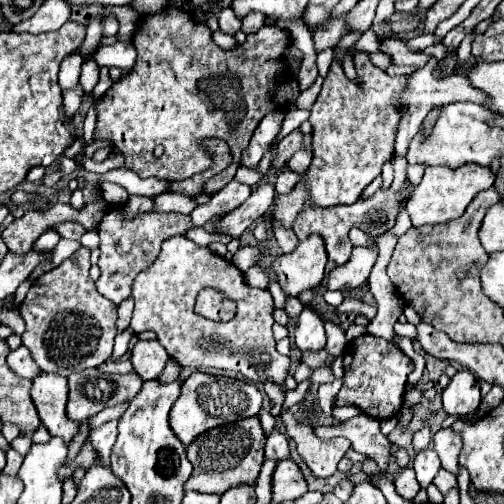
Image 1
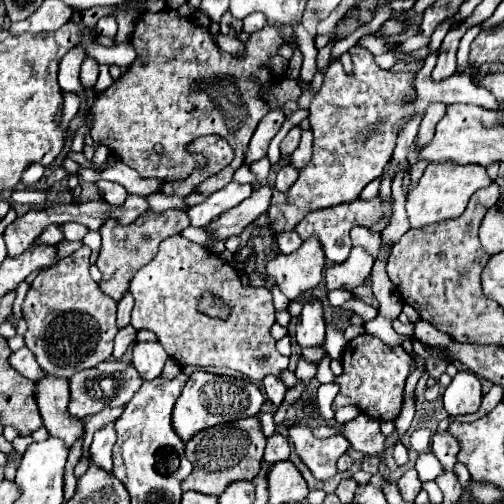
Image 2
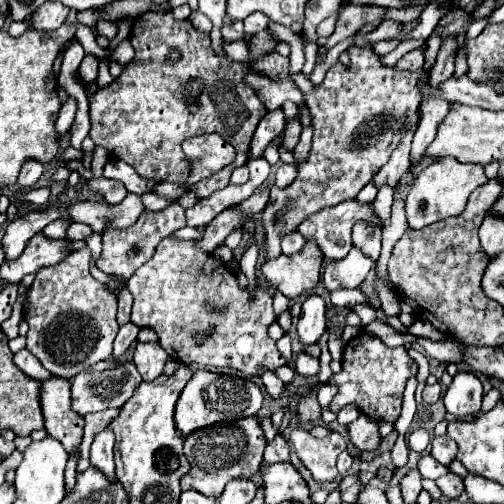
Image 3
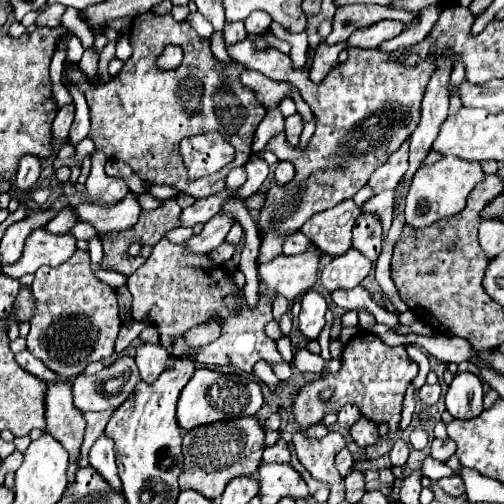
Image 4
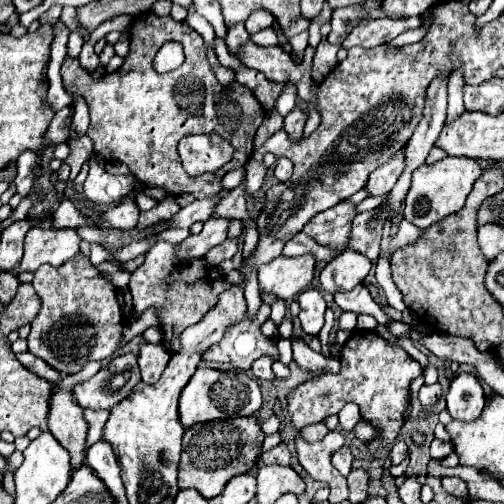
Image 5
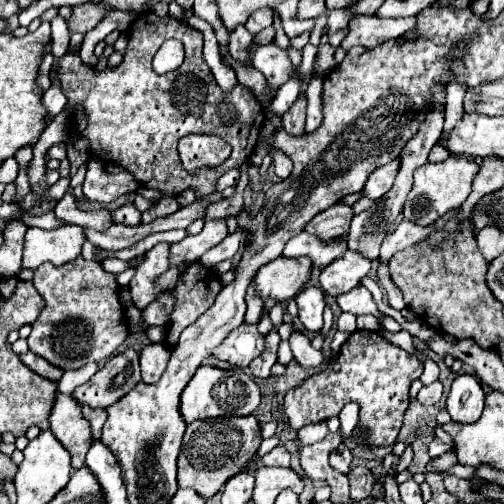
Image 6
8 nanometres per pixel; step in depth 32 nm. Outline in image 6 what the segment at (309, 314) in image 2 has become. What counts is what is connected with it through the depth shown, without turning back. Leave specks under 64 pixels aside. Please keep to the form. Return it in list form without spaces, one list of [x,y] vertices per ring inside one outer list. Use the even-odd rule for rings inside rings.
[[[306,286],[298,296],[296,296],[296,304],[300,308],[300,322],[304,324],[304,328],[308,332],[320,332],[322,328],[322,312],[324,312],[324,292],[316,286]]]

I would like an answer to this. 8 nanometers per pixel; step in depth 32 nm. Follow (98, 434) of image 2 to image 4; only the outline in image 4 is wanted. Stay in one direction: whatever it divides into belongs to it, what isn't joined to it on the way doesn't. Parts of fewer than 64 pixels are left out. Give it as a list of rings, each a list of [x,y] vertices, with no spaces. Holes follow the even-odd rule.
[[[106,432],[100,434],[98,440],[94,442],[94,446],[90,448],[90,466],[94,470],[98,470],[114,490],[122,490],[118,472],[116,472],[116,462],[114,462],[114,450],[112,448],[114,448],[112,438]]]

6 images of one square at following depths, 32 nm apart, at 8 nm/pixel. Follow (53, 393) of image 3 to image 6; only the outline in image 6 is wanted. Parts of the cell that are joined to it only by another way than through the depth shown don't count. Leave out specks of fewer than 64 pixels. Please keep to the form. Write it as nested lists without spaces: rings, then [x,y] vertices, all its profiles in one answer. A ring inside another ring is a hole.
[[[56,392],[50,412],[50,430],[70,452],[72,466],[82,468],[86,452],[92,446],[90,422],[82,416],[82,408],[72,396]]]

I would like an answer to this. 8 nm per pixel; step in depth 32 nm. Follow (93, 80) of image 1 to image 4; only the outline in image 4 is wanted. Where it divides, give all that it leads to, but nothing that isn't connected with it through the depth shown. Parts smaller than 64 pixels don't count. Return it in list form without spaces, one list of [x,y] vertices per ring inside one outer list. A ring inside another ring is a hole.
[[[84,50],[84,56],[82,56],[78,68],[82,70],[82,74],[86,74],[88,80],[94,80],[96,70],[98,70],[98,54],[94,50]]]

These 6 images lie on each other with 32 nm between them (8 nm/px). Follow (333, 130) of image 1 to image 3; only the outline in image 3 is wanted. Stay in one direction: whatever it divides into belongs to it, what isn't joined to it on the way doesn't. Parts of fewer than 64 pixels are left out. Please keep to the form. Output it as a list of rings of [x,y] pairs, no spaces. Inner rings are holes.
[[[360,46],[348,48],[348,54],[350,54],[352,66],[346,70],[340,62],[336,62],[326,72],[326,80],[318,88],[314,88],[312,82],[302,76],[302,72],[292,76],[290,70],[288,70],[290,68],[288,58],[280,56],[278,52],[270,52],[270,54],[266,54],[262,58],[256,58],[252,62],[254,70],[264,72],[272,80],[290,78],[290,80],[296,82],[296,86],[308,98],[308,108],[310,108],[312,126],[314,126],[312,152],[310,152],[310,158],[306,162],[296,166],[298,168],[298,178],[286,190],[280,190],[276,186],[270,188],[270,202],[268,202],[266,210],[262,212],[262,226],[264,226],[266,236],[268,236],[268,242],[266,242],[268,260],[282,254],[282,250],[280,250],[282,236],[288,234],[288,232],[294,232],[298,228],[298,224],[302,220],[306,220],[310,214],[314,214],[318,210],[324,210],[324,208],[330,208],[330,206],[336,206],[336,204],[340,204],[344,200],[356,198],[358,192],[388,162],[390,154],[398,146],[398,142],[404,136],[406,128],[418,120],[418,102],[420,102],[418,82],[426,78],[426,74],[422,72],[424,68],[420,68],[416,72],[404,72],[404,70],[396,70],[396,68],[386,68],[386,66],[382,66],[378,62],[378,56],[370,48],[360,48]]]

